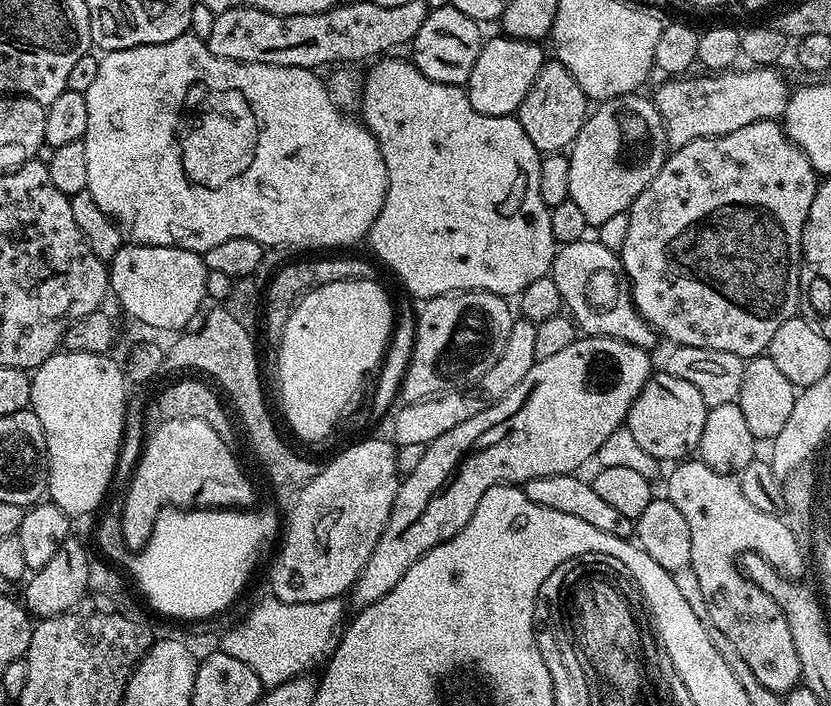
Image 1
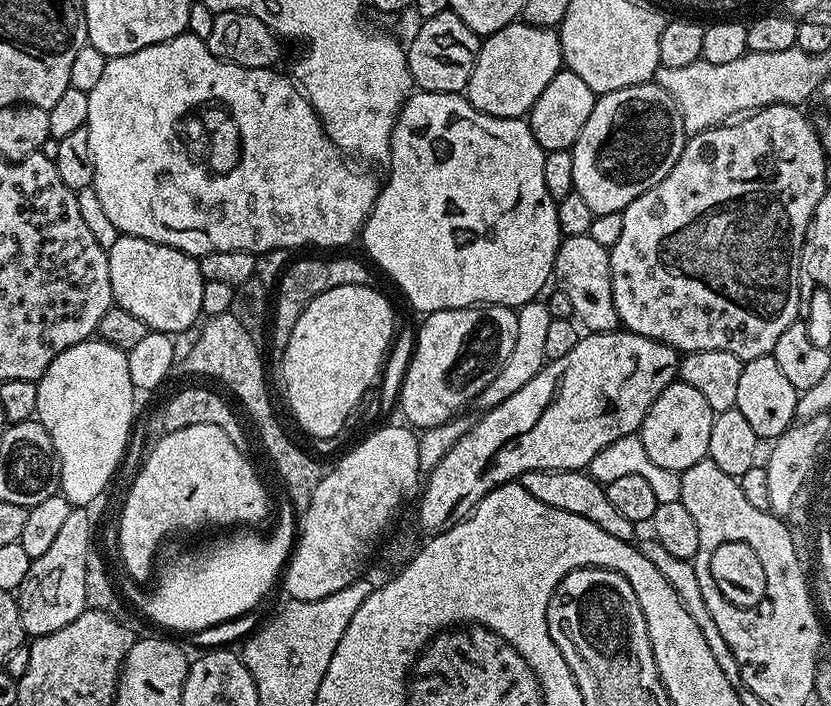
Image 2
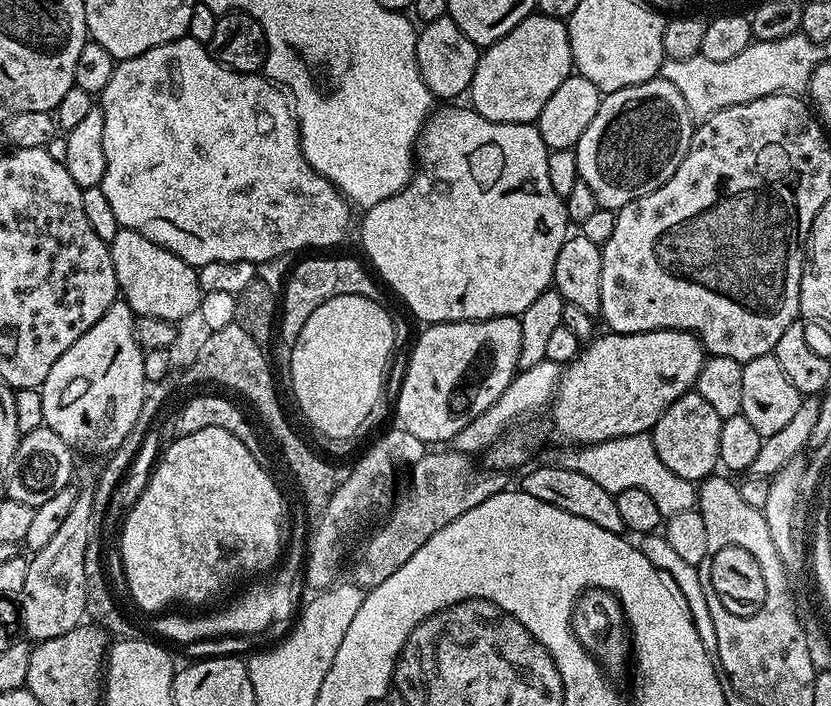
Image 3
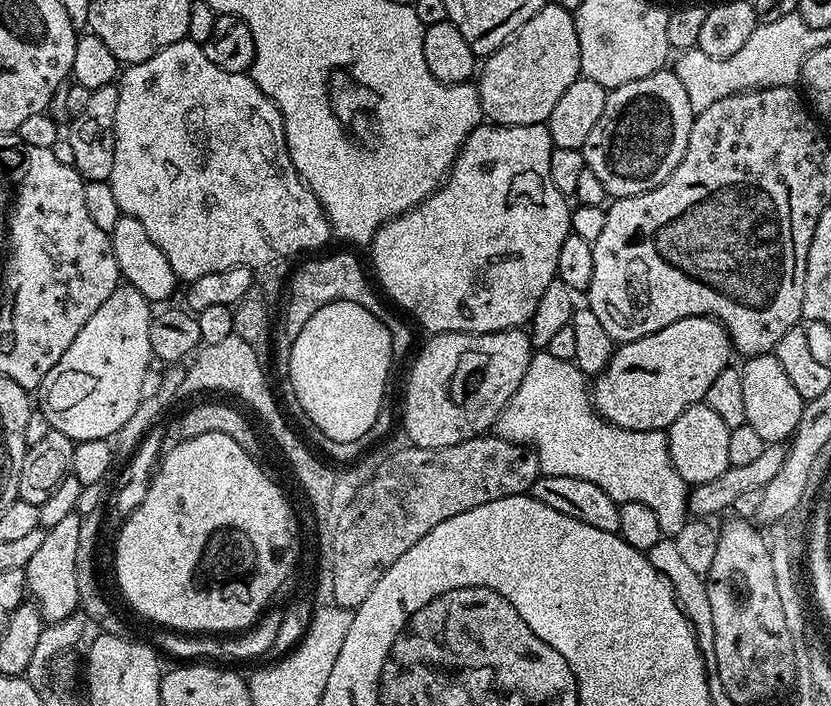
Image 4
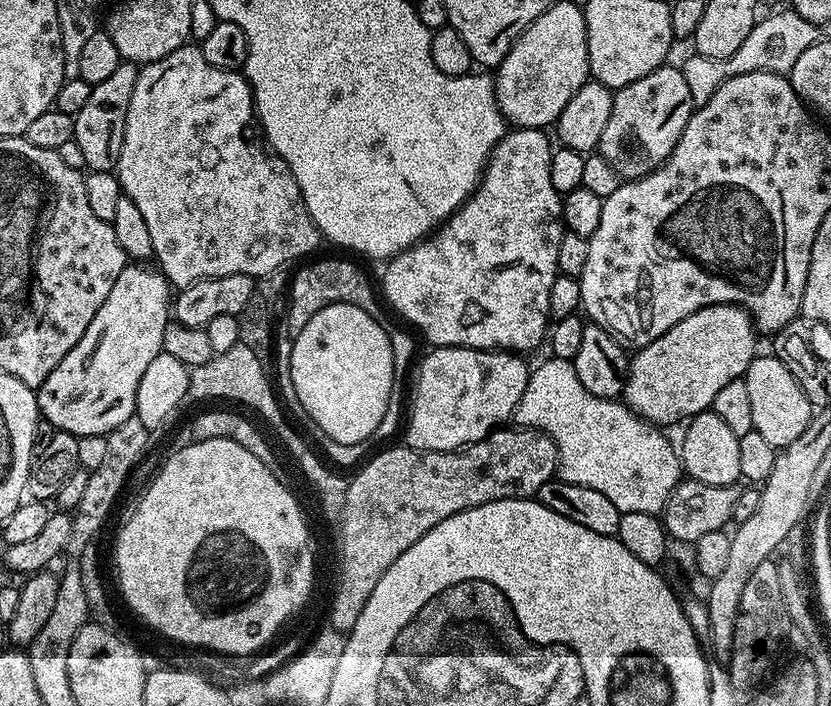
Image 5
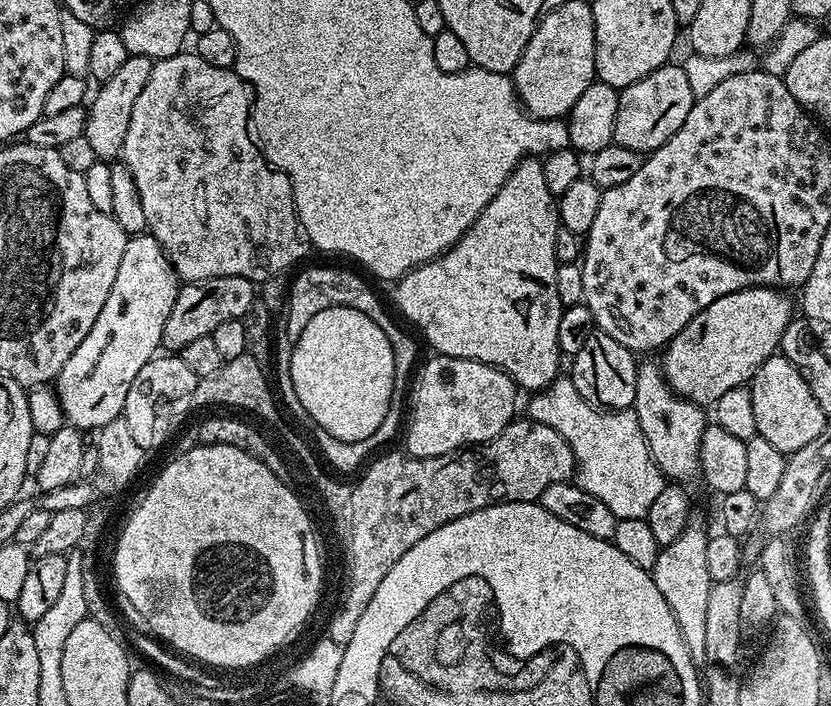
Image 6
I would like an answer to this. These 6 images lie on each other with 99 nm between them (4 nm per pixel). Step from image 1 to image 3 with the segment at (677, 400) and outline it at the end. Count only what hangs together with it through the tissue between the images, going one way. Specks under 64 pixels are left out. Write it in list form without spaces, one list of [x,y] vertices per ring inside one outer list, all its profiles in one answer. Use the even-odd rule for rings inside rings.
[[[693,390],[678,398],[678,402],[664,411],[662,418],[658,418],[658,422],[652,427],[650,435],[654,450],[658,450],[658,458],[662,458],[662,463],[669,470],[674,470],[678,478],[703,482],[717,471],[720,464],[718,438],[722,438],[723,425],[724,421],[706,402],[706,398]]]

